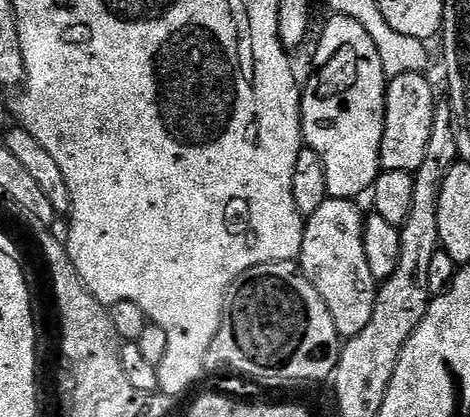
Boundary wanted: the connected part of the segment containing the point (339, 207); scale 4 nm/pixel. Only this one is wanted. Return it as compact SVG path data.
M327 198L318 210L306 218L302 248L298 265L300 270L314 284L318 296L326 300L330 316L334 316L334 328L338 328L341 339L358 336L374 312L374 300L378 283L370 264L366 261L364 243L365 211L356 207L350 198Z

